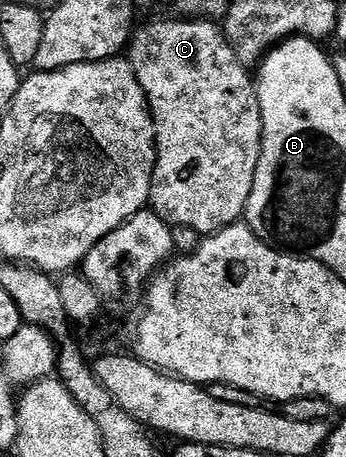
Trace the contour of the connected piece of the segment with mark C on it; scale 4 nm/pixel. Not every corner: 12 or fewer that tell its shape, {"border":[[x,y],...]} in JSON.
{"border":[[154,21],[128,60],[154,120],[149,208],[239,224],[256,81],[213,21]]}

